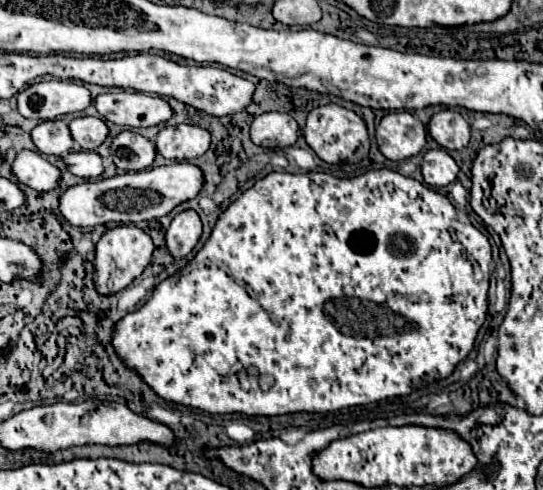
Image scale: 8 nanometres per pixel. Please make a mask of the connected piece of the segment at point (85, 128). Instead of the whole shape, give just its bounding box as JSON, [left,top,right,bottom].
[68,116,108,150]

